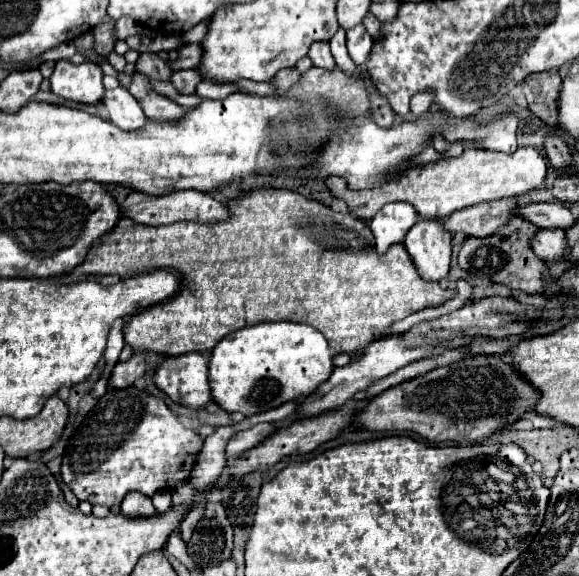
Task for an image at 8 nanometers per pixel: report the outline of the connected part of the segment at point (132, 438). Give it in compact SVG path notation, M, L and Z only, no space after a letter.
M133 386L125 390L107 390L107 394L97 400L95 408L73 432L63 454L61 478L79 500L111 508L119 506L129 490L139 490L151 498L157 490L173 490L179 482L187 482L191 466L195 464L201 448L201 436L195 430L189 430L181 422L177 422L177 416L165 406L163 400L149 396Z

